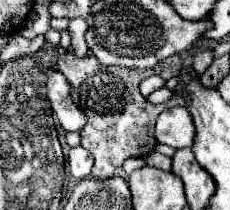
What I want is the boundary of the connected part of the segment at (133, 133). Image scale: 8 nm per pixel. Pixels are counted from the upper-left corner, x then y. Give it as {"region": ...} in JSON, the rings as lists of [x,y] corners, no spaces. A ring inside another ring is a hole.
{"region":[[[61,53],[57,57],[57,69],[67,77],[71,85],[71,97],[87,117],[87,125],[81,129],[81,147],[85,147],[95,159],[93,177],[107,179],[115,175],[115,171],[123,165],[125,159],[145,157],[155,149],[157,145],[153,135],[155,119],[163,109],[186,106],[187,97],[181,92],[175,93],[165,105],[153,105],[139,93],[139,85],[143,79],[151,75],[159,75],[163,79],[169,79],[171,73],[179,75],[181,67],[183,63],[179,55],[171,55],[163,59],[155,69],[105,67],[97,59],[93,59],[93,55],[81,59],[75,57],[73,53]]]}

